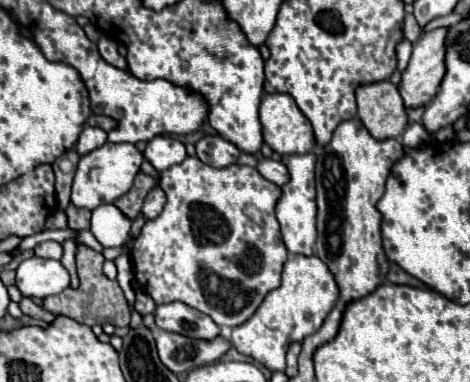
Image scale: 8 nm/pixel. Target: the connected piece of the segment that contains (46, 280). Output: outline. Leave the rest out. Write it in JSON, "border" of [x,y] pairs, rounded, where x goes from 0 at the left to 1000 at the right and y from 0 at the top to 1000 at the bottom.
{"border":[[[68,673],[47,683],[34,704],[34,746],[47,772],[94,783],[132,767],[149,746],[149,720],[128,683]]]}

